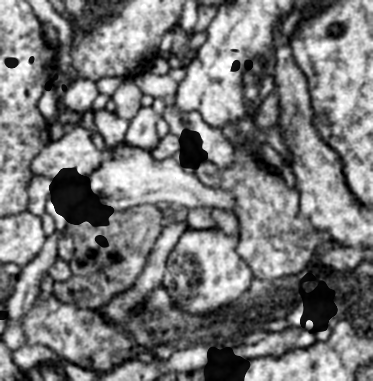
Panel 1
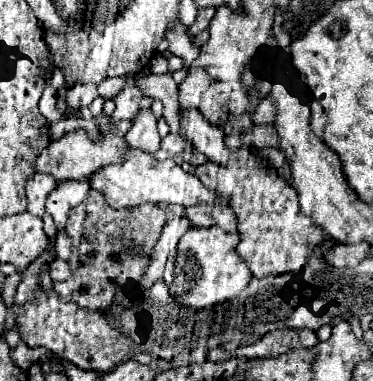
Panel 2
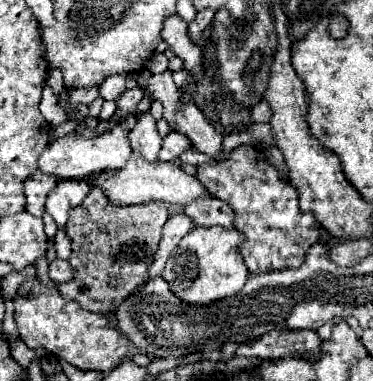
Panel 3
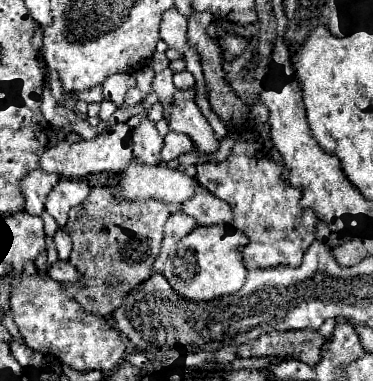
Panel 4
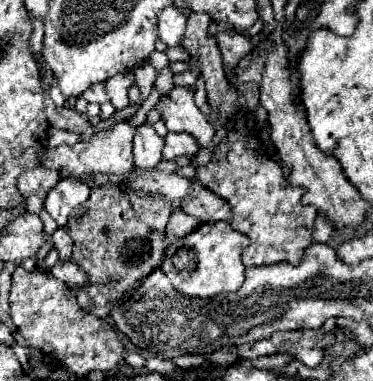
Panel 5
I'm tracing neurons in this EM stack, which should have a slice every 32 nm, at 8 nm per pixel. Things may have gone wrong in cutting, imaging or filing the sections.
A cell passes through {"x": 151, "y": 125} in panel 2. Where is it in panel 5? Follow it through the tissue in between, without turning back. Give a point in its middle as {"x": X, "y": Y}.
{"x": 149, "y": 145}

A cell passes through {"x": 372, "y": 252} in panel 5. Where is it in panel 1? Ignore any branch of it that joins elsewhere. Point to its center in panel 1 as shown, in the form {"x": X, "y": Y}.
{"x": 340, "y": 258}

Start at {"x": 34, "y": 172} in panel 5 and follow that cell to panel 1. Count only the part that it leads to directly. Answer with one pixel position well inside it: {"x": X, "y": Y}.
{"x": 40, "y": 188}

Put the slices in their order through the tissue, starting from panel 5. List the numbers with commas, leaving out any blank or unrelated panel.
5, 4, 3, 2, 1

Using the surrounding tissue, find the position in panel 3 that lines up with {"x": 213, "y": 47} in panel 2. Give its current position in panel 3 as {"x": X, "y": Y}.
{"x": 213, "y": 47}

